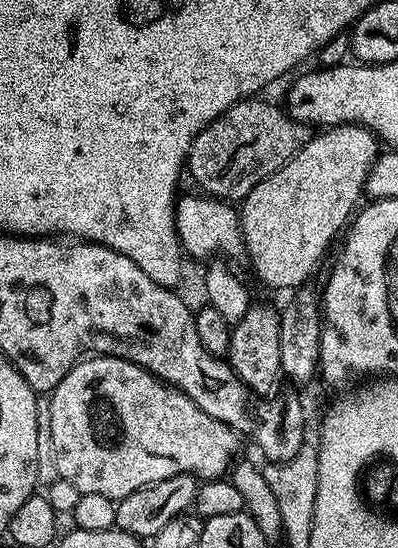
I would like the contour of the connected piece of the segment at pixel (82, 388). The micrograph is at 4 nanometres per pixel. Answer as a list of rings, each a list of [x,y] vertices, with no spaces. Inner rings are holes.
[[[93,354],[88,358],[78,360],[73,365],[73,369],[61,379],[59,386],[53,389],[49,396],[49,405],[51,406],[51,446],[53,447],[53,461],[57,467],[58,477],[73,483],[75,490],[79,490],[81,493],[103,494],[103,498],[111,498],[114,502],[118,502],[124,496],[139,490],[141,487],[163,482],[164,479],[173,478],[176,475],[189,473],[202,481],[224,477],[230,471],[230,467],[238,455],[236,452],[239,436],[234,429],[228,428],[227,425],[215,418],[211,418],[211,414],[203,414],[203,410],[199,410],[199,406],[195,406],[195,402],[191,402],[191,398],[187,398],[187,394],[183,394],[178,388],[172,388],[164,380],[160,380],[158,376],[151,375],[147,369],[132,364],[129,360],[120,360],[117,356]]]

